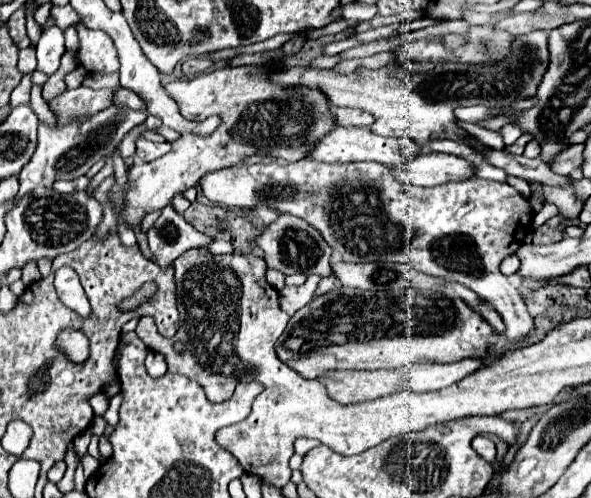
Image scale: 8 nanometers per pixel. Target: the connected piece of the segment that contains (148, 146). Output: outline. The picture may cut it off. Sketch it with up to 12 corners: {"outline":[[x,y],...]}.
{"outline":[[137,138],[135,156],[143,162],[163,156],[171,148],[169,142]]}

